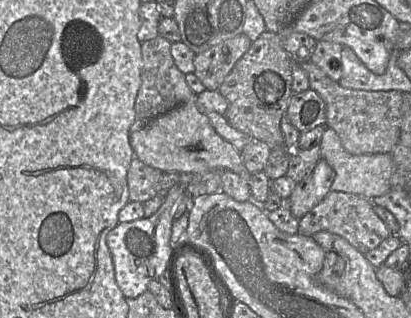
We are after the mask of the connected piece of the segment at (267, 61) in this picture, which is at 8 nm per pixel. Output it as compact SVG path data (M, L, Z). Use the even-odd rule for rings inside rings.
M263 32L236 62L218 91L227 100L225 117L235 129L271 148L284 146L281 120L286 113L292 91L293 60L282 46L282 34Z

